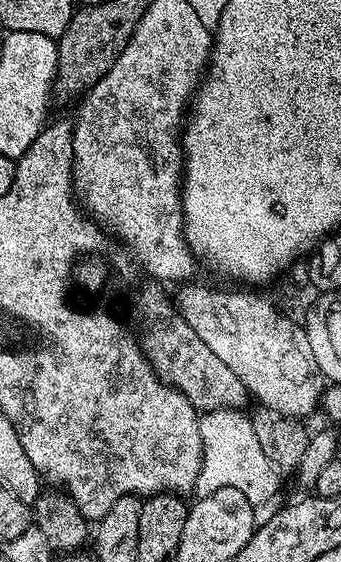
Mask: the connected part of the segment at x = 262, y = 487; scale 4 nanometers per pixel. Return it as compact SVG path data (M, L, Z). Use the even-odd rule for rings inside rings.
M216 408L213 412L206 412L200 417L199 434L203 438L203 466L199 470L199 478L195 489L198 497L215 494L215 490L234 488L254 502L271 499L278 495L282 477L271 462L267 462L267 454L259 446L259 438L255 438L252 419L243 417L240 411L231 408Z

